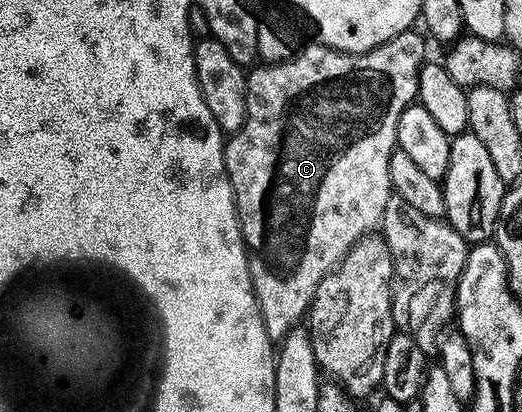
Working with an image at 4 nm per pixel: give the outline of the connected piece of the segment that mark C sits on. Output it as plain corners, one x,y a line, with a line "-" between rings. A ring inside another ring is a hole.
418,30
402,32
396,38
392,38
390,43
382,44
372,52
338,52
324,43
313,42
314,44
308,45
306,49
303,47
301,50
295,51
289,60
279,64
263,63
261,66
249,69
246,78
246,100
274,100
274,104
278,104
278,108
286,108
286,120
282,120
282,160
278,160
278,172
274,172
274,188
270,188
270,232
266,232
263,236
259,236
259,234
250,236
250,240
254,240
254,244
266,244
266,248
248,250
248,252
262,252
262,256
258,256
258,264
254,264
254,271
250,273
250,281
254,287
254,297
262,315
264,330
271,341
281,342
285,339
287,334
301,321
298,319
301,316
303,319
309,313
310,303
316,294
316,286
320,286
322,279
338,267
338,263
348,254
350,247
360,237
371,235
382,223
382,215
392,195
388,166
398,143
396,138
398,116
408,104
415,103
418,94
418,79
428,60
426,44
422,41
423,33
419,32
-
278,212
290,212
290,260
286,260
286,256
282,256
282,260
278,260
278,256
274,254
274,252
278,252
278,244
282,244
282,232
278,232
278,224
282,224
282,220
278,220

